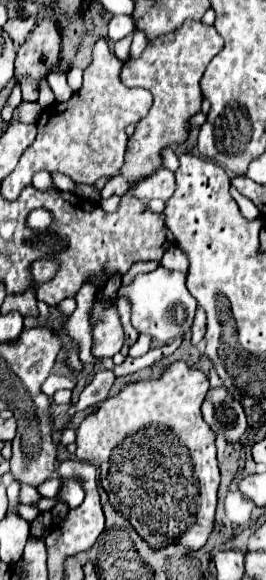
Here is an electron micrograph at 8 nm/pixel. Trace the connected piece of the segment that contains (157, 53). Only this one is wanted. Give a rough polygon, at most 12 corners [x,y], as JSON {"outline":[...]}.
{"outline":[[186,20],[124,62],[120,80],[154,104],[100,196],[124,196],[162,168],[200,112],[200,80],[224,48]]}

